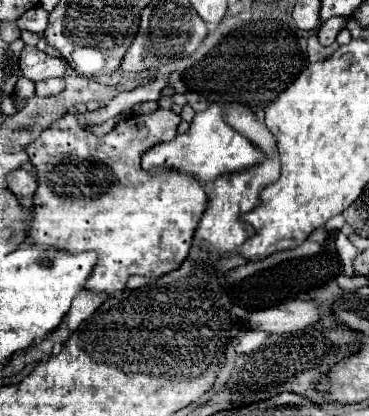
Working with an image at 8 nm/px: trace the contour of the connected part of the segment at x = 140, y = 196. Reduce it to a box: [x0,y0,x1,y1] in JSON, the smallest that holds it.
[24,108,206,296]

